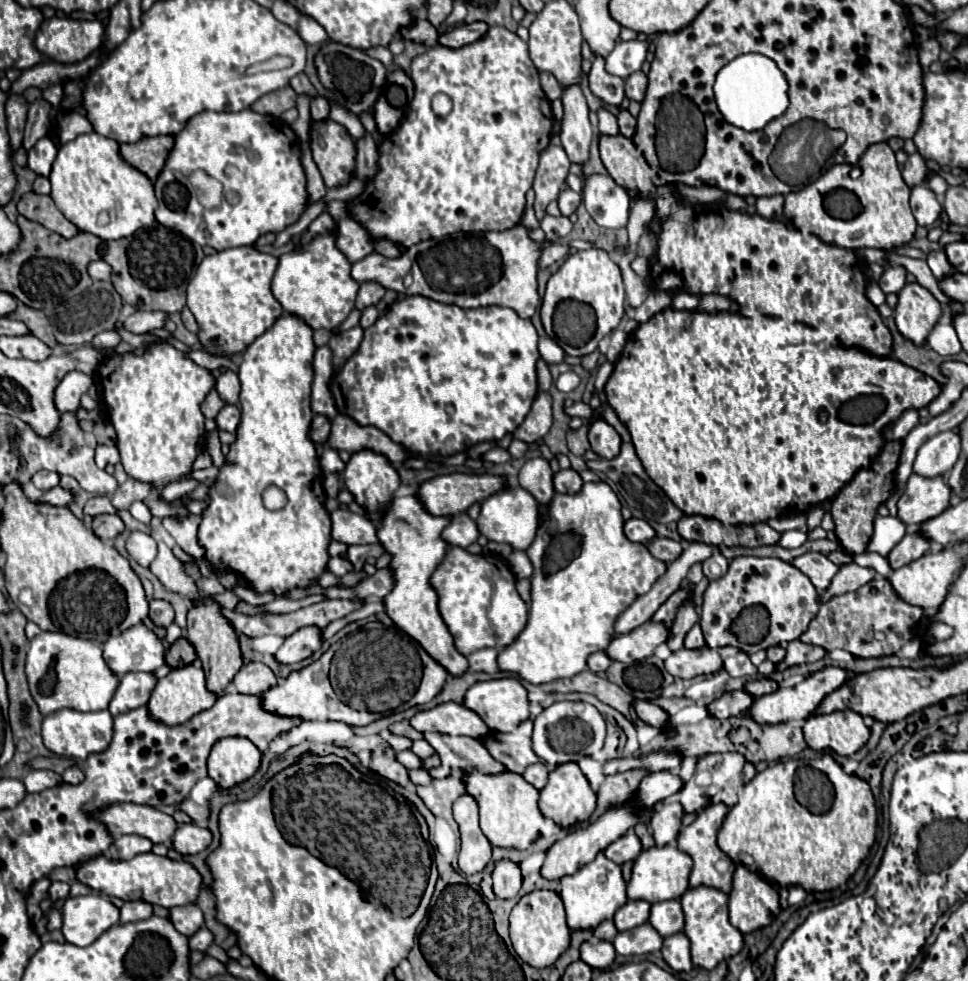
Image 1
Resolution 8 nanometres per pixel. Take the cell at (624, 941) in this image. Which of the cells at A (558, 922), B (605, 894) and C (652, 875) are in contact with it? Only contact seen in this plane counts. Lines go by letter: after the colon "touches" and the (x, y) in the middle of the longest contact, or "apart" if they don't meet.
A: apart
B: apart
C: apart

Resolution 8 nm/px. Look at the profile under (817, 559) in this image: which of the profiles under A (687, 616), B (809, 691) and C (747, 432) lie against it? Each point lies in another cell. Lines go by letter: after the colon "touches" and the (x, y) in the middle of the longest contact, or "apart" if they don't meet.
A: apart
B: apart
C: apart

